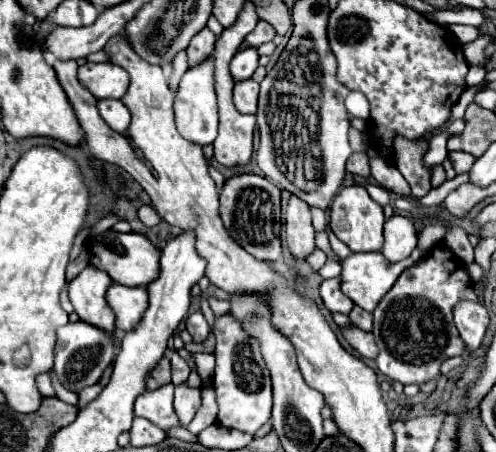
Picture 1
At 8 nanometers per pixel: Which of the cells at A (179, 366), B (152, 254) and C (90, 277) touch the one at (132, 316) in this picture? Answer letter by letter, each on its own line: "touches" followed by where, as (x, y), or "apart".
A: apart
B: touches (129, 285)
C: touches (109, 305)

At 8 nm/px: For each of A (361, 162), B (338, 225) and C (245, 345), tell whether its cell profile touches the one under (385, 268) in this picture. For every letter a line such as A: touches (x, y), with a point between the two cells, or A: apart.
A: apart
B: touches (366, 251)
C: apart

